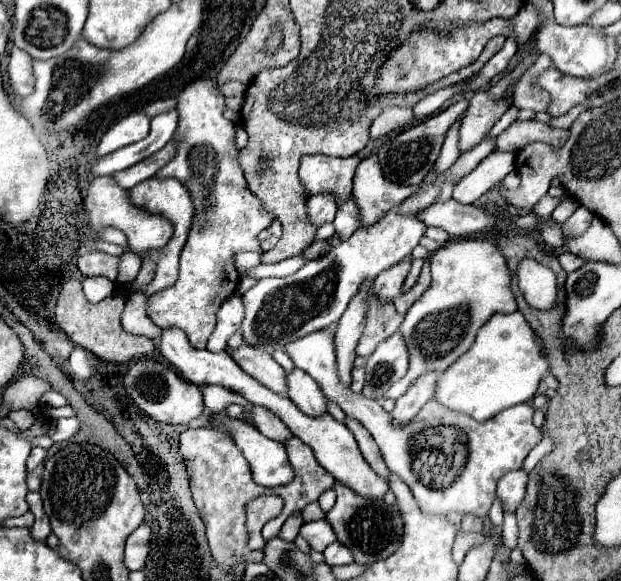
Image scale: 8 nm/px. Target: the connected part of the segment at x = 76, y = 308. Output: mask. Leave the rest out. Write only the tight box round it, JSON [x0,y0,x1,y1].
[56,278,154,364]

